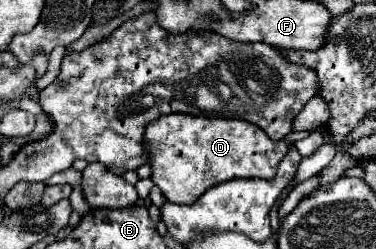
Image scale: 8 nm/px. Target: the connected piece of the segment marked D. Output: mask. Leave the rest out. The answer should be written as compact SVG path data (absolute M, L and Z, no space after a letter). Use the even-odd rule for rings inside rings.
M182 113L164 115L146 127L152 181L170 203L196 203L210 187L232 179L266 179L276 175L278 163L290 145L286 139L272 141L260 127L242 119L208 119Z

